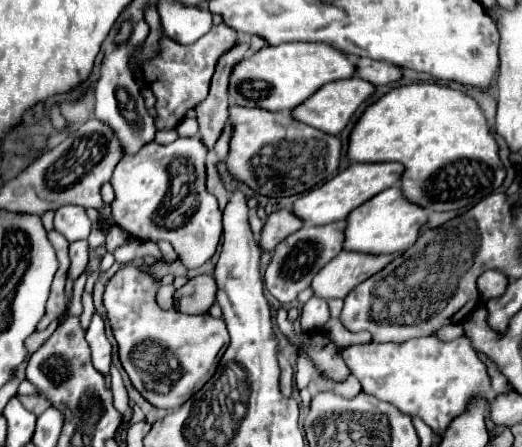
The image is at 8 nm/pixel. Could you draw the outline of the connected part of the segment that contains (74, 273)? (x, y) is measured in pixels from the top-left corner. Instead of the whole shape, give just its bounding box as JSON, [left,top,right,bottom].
[67,241,89,281]

